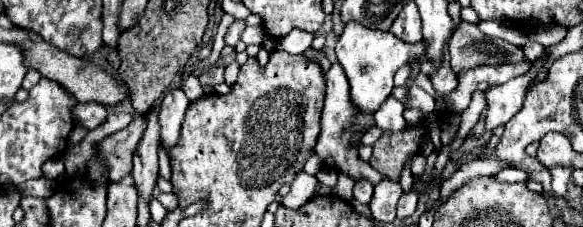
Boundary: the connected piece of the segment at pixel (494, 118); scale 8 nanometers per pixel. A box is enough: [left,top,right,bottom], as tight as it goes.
[486,50,548,130]

